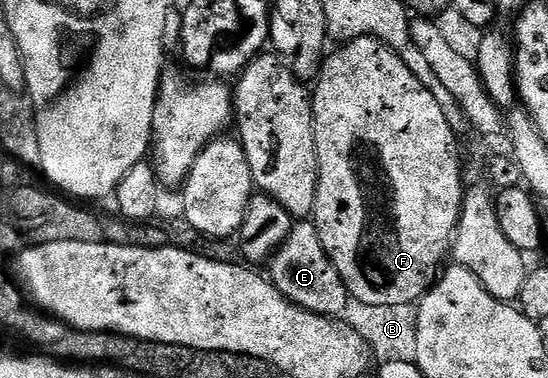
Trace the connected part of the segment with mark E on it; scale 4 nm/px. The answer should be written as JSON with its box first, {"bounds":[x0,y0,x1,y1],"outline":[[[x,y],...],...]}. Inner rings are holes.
{"bounds":[268,222,351,318],"outline":[[[312,222],[294,223],[293,233],[276,253],[275,259],[268,268],[270,272],[268,275],[275,287],[293,304],[306,308],[309,312],[337,318],[348,309],[351,303],[343,278],[339,270],[335,270],[327,250],[323,250],[323,242],[317,233],[317,226]]]}

